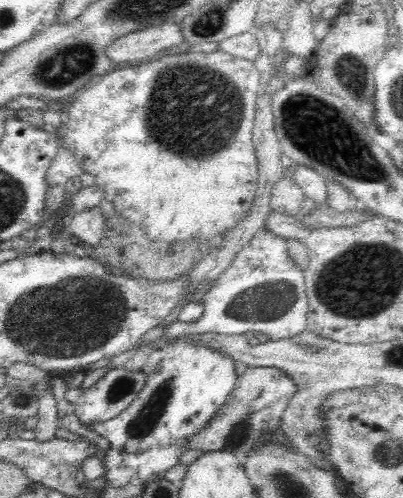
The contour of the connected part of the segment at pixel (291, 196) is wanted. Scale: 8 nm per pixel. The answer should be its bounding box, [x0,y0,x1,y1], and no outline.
[270,177,304,215]

